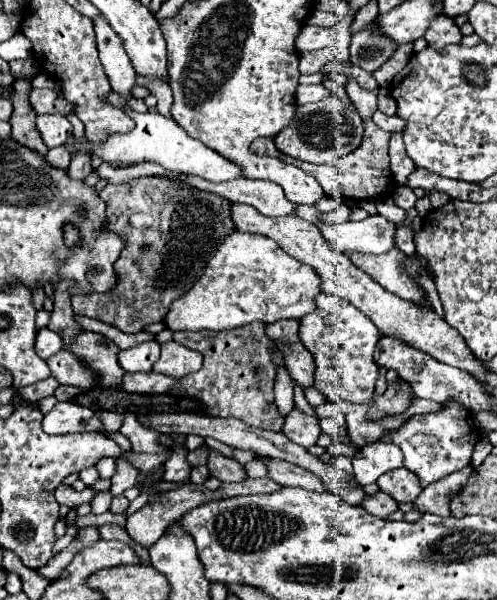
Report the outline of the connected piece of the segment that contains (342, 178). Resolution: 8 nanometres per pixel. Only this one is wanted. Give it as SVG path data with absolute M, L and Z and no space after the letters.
M370 118L364 120L364 138L360 148L356 148L356 152L350 152L346 156L340 156L338 160L334 160L332 164L308 164L302 160L296 160L292 156L282 154L276 146L272 138L258 138L252 142L250 150L258 156L274 156L280 158L286 164L294 164L298 168L302 168L306 174L314 176L318 180L318 184L322 186L324 194L334 198L334 200L380 200L380 198L388 198L392 196L394 190L394 176L390 170L390 156L388 156L388 142L390 142L390 132L380 130Z

